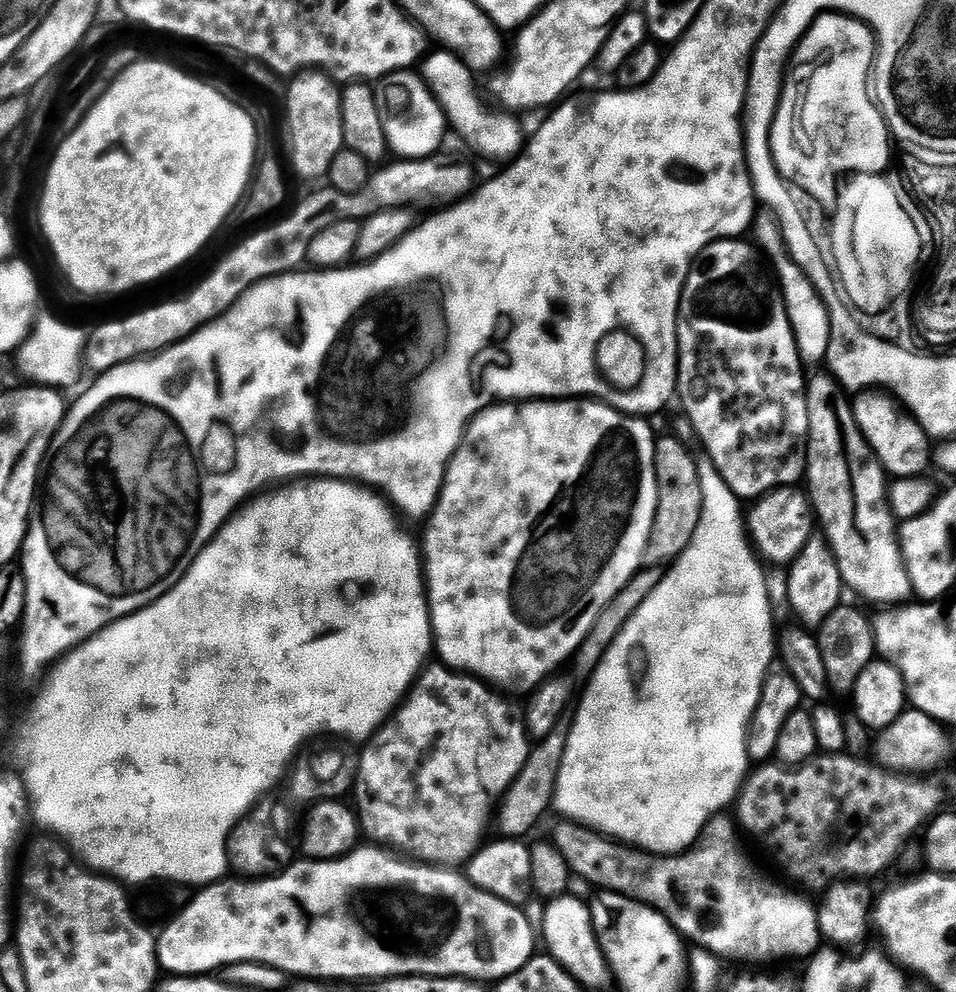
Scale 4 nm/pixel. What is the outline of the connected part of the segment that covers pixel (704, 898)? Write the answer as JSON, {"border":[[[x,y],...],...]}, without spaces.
{"border":[[[721,814],[709,820],[706,831],[687,852],[674,856],[667,856],[665,858],[657,858],[655,855],[647,854],[642,850],[637,850],[631,846],[625,846],[611,838],[605,838],[601,833],[593,832],[592,829],[586,828],[584,825],[575,822],[560,822],[560,825],[556,828],[554,846],[560,851],[562,858],[566,858],[568,869],[572,871],[573,877],[580,879],[581,876],[586,883],[593,884],[594,887],[600,888],[599,890],[603,890],[604,892],[615,892],[622,896],[629,896],[631,900],[639,900],[641,904],[651,904],[656,911],[662,912],[668,917],[668,920],[672,923],[672,927],[680,933],[681,937],[684,937],[690,942],[693,940],[691,942],[693,945],[705,948],[708,952],[712,952],[715,956],[721,957],[725,961],[749,960],[749,962],[752,963],[749,965],[764,966],[767,965],[764,964],[767,960],[800,960],[803,956],[805,956],[805,958],[811,957],[822,944],[822,937],[820,934],[820,913],[817,905],[815,903],[812,905],[808,901],[795,896],[794,893],[787,892],[786,889],[779,888],[776,884],[771,884],[771,882],[768,881],[750,861],[748,861],[747,854],[740,849],[741,837],[738,835],[737,825],[733,823],[729,817],[728,821],[726,817],[727,815]]]}

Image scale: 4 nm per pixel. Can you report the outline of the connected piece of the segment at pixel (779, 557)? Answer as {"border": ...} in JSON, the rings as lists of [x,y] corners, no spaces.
{"border":[[[796,486],[778,488],[774,492],[769,492],[766,496],[761,496],[749,507],[752,509],[747,509],[746,531],[755,551],[769,565],[771,565],[770,563],[791,565],[806,546],[808,539],[814,535],[814,528],[812,528],[814,508],[813,505],[812,508],[808,505],[809,497],[807,495],[804,497],[799,492],[800,490]]]}

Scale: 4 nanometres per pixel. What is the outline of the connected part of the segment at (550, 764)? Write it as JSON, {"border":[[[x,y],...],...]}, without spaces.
{"border":[[[557,730],[543,737],[540,744],[528,753],[526,766],[514,778],[512,785],[504,791],[504,797],[500,799],[499,805],[494,813],[494,828],[504,838],[524,838],[527,832],[536,828],[536,823],[547,814],[548,808],[553,807],[556,798],[556,787],[558,786],[558,774],[562,770],[562,758],[566,754],[568,745],[567,731]]]}

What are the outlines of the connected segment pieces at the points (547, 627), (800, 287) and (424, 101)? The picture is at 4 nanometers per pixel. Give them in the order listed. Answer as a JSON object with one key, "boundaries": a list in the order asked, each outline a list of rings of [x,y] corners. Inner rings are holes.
{"boundaries":[[[[537,398],[530,402],[530,410],[526,410],[524,416],[488,416],[482,411],[468,425],[464,443],[448,465],[439,502],[427,519],[424,544],[422,540],[422,567],[431,610],[434,652],[449,668],[465,674],[478,670],[479,679],[501,689],[535,690],[549,676],[563,669],[571,656],[573,659],[579,653],[582,642],[600,615],[611,607],[620,592],[631,580],[637,579],[638,573],[645,567],[644,555],[658,514],[659,494],[654,460],[658,436],[652,433],[648,423],[647,419],[619,412],[612,405],[592,398]],[[470,652],[476,656],[468,658]]],[[[765,208],[757,211],[756,216],[753,217],[753,234],[755,245],[766,258],[768,256],[776,270],[778,276],[776,282],[786,306],[787,317],[790,318],[791,328],[794,330],[795,344],[798,346],[800,360],[808,368],[819,363],[821,365],[827,359],[829,352],[830,320],[827,306],[822,302],[821,296],[808,276],[790,258],[780,223],[777,222],[777,216],[772,211]]],[[[415,71],[392,72],[379,81],[375,89],[376,101],[382,114],[389,149],[400,158],[422,160],[431,157],[440,148],[446,131],[446,121],[439,102]]]]}

